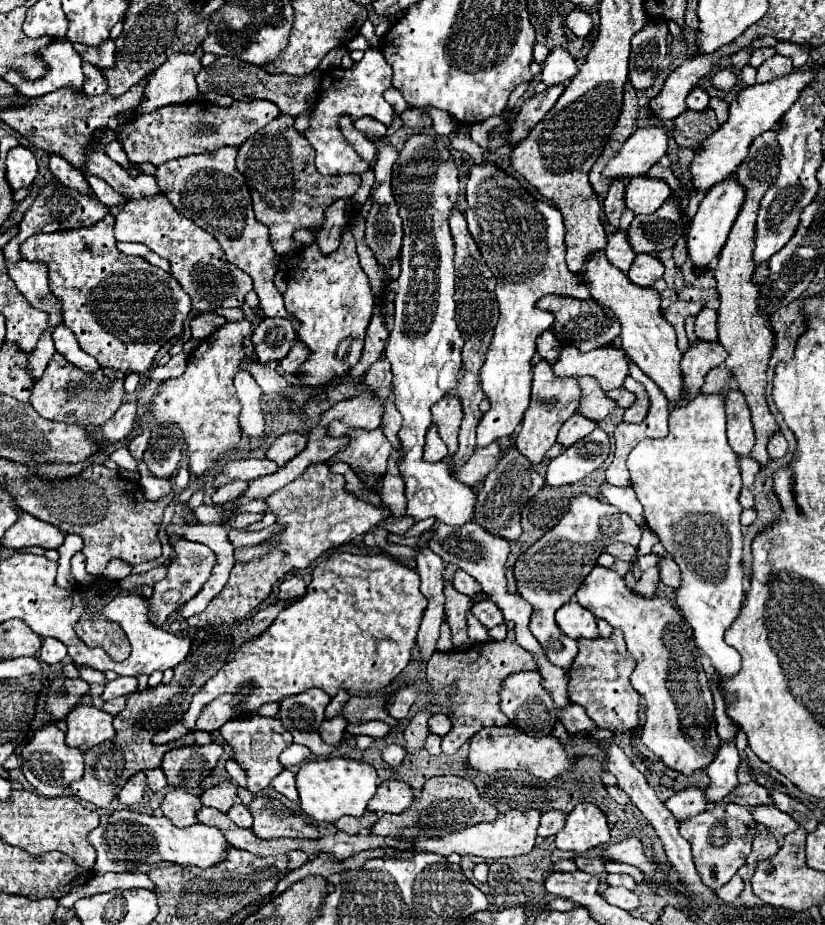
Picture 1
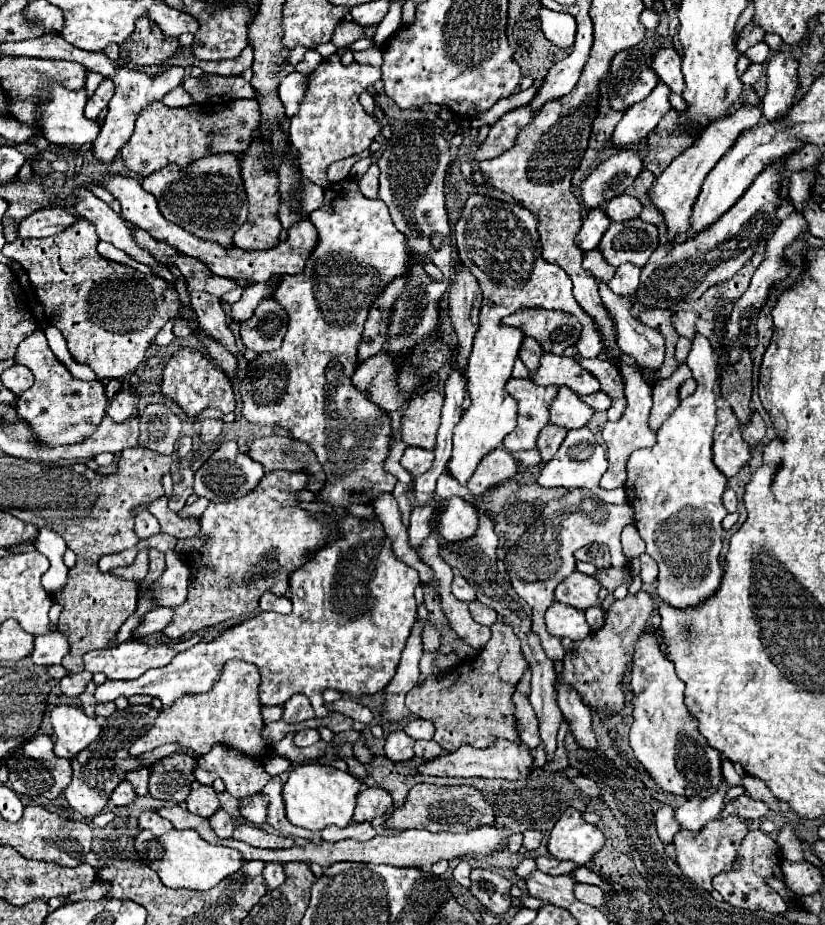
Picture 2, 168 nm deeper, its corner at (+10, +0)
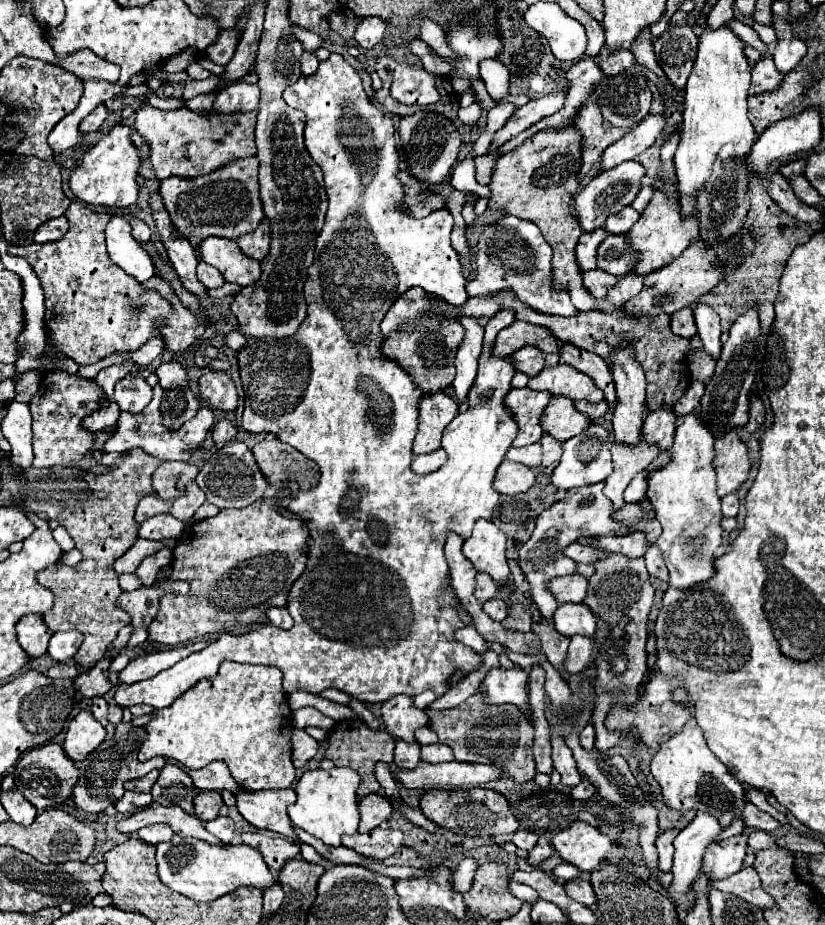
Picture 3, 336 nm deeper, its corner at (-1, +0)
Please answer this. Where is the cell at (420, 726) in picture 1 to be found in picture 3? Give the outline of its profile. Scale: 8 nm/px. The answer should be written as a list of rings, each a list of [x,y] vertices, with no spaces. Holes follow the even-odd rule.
[[[396,741],[394,749],[394,763],[402,769],[412,769],[420,763],[420,743],[406,743],[406,741]]]

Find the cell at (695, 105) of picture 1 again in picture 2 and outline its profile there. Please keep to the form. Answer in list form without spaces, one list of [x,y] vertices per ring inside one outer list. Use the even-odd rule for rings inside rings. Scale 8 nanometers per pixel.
[[[661,47],[651,59],[651,69],[657,73],[659,81],[669,85],[671,91],[683,91],[685,81],[681,75],[681,53],[675,47]]]

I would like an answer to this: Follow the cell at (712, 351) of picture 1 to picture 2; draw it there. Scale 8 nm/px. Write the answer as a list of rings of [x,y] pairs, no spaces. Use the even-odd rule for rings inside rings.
[[[683,363],[677,367],[677,371],[669,379],[663,379],[653,387],[653,407],[651,407],[651,415],[649,415],[651,431],[657,431],[663,425],[663,421],[677,409],[679,387],[689,377],[691,377],[691,371]]]

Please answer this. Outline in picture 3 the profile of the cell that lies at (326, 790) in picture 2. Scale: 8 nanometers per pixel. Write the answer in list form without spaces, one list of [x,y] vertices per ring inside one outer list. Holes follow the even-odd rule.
[[[334,767],[330,771],[322,769],[304,771],[304,775],[298,779],[294,787],[298,799],[294,805],[288,807],[292,825],[322,839],[326,845],[340,845],[340,837],[344,833],[352,835],[358,829],[358,819],[360,819],[358,795],[356,795],[358,787],[360,787],[360,775],[354,769]]]

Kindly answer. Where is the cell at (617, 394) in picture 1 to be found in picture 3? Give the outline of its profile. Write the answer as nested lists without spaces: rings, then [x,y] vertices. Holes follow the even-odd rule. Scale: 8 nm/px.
[[[576,401],[576,407],[580,409],[580,413],[584,413],[584,415],[588,415],[590,419],[596,419],[596,417],[600,417],[600,415],[604,415],[610,407],[608,407],[608,403],[606,401],[598,401],[598,403],[590,403],[590,401]]]

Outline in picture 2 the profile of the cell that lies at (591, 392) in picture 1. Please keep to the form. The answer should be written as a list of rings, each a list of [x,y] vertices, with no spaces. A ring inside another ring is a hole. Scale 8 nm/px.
[[[559,387],[557,397],[549,407],[549,423],[565,427],[567,431],[585,427],[591,415],[593,409],[587,407],[573,391],[569,391],[569,387]]]

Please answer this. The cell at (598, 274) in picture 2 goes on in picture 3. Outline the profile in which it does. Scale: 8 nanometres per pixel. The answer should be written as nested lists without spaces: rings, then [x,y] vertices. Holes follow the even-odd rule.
[[[600,269],[584,273],[584,287],[588,287],[588,291],[592,291],[592,295],[596,299],[604,297],[616,285],[616,281],[618,281],[616,275],[610,275],[610,273],[600,271]]]

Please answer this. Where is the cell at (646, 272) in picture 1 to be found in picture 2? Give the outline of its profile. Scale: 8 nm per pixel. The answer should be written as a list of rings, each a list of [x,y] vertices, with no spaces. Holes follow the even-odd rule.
[[[625,263],[621,267],[617,267],[615,271],[615,277],[607,283],[609,289],[621,297],[631,297],[639,285],[639,273],[641,269],[631,265],[631,263]]]

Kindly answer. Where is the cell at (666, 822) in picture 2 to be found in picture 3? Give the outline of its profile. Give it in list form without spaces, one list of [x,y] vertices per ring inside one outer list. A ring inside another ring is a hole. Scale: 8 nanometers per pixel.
[[[668,829],[662,835],[658,835],[656,839],[656,847],[658,847],[658,857],[660,857],[660,869],[662,871],[670,871],[672,869],[672,855],[674,855],[674,837],[678,835],[678,829]]]

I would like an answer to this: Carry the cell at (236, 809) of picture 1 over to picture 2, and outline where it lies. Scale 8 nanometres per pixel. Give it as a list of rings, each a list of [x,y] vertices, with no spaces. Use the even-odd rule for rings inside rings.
[[[219,809],[217,813],[213,813],[209,817],[209,823],[211,823],[211,829],[215,831],[217,837],[229,839],[233,835],[233,821],[231,821],[231,817],[223,809]]]

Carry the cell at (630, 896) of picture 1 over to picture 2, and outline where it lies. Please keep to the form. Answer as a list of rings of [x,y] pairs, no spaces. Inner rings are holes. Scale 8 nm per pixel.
[[[577,883],[573,895],[575,895],[581,903],[593,905],[593,907],[597,907],[597,909],[603,909],[603,907],[605,907],[605,895],[603,895],[603,891],[601,891],[599,887],[595,887],[595,885],[581,885],[581,883]]]

